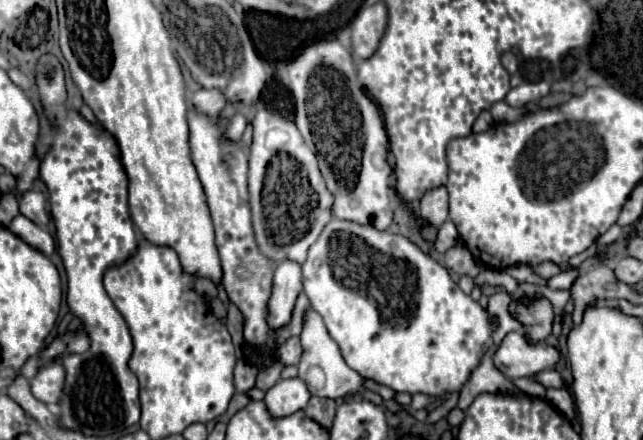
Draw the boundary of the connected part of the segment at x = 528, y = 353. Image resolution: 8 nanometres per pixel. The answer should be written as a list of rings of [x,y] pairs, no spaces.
[[[509,332],[495,352],[495,366],[513,378],[535,376],[559,362],[559,352],[545,342],[531,344],[523,332]]]

